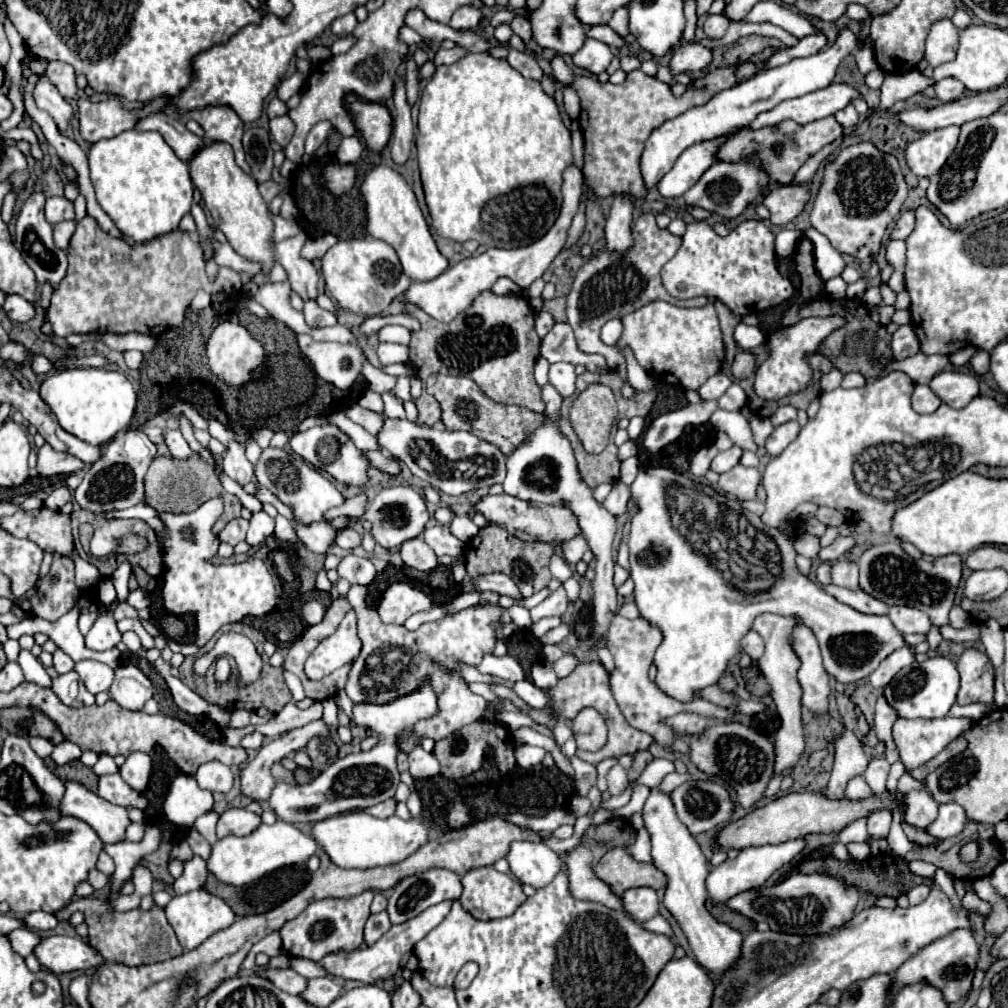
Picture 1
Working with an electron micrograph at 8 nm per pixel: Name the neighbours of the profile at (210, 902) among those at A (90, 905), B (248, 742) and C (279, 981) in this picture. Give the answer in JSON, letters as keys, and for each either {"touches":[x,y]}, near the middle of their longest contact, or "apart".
{"A":{"touches":[173,930]},"B":"apart","C":"apart"}

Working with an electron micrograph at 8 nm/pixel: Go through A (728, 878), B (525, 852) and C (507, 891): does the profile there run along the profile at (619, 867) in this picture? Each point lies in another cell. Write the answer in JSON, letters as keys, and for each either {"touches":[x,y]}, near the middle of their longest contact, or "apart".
{"A":"apart","B":"apart","C":"apart"}

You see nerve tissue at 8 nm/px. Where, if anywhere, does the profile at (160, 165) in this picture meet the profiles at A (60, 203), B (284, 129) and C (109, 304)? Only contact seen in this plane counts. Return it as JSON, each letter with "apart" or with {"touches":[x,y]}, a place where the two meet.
{"A":"apart","B":"apart","C":{"touches":[157,236]}}

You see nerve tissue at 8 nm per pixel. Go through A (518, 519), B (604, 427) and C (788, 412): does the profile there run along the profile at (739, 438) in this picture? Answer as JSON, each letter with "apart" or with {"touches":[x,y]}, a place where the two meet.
{"A":"apart","B":"apart","C":"apart"}

